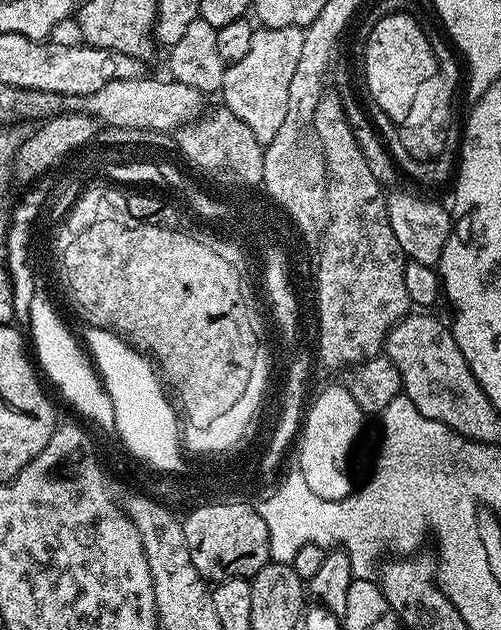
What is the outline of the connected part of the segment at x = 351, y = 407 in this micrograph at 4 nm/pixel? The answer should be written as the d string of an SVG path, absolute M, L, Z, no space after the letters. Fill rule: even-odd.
M325 387L317 395L317 400L308 404L303 416L303 426L299 432L301 452L295 459L296 466L303 473L303 481L318 497L324 499L345 499L354 494L353 479L349 476L349 458L353 455L353 446L365 427L367 414L356 403L350 388Z

